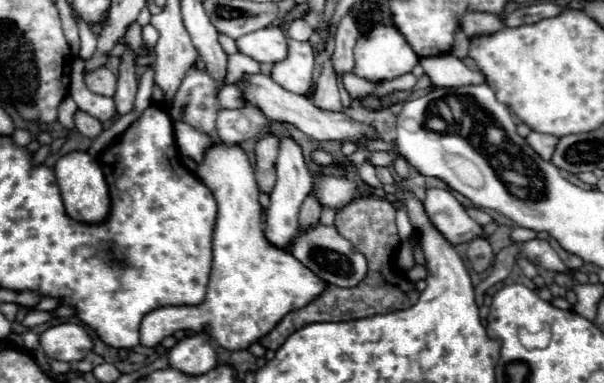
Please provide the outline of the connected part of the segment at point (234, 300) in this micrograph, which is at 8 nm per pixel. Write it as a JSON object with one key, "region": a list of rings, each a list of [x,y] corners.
{"region":[[[215,141],[195,173],[211,189],[219,207],[213,231],[213,263],[207,297],[197,307],[159,307],[147,313],[143,327],[139,327],[139,339],[143,347],[157,347],[175,331],[193,331],[211,335],[217,345],[229,351],[247,349],[267,335],[289,311],[301,309],[313,301],[327,285],[289,251],[267,243],[261,221],[259,185],[249,155],[241,145]]]}

